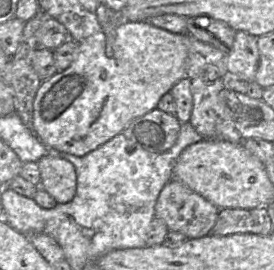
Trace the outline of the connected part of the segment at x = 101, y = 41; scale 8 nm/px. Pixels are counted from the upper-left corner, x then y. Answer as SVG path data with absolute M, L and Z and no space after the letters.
M149 21L126 22L115 29L104 29L76 42L77 55L71 65L43 80L33 104L32 132L47 147L75 156L85 156L111 140L134 119L157 108L161 97L186 75L189 35L158 28Z

